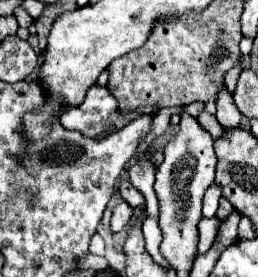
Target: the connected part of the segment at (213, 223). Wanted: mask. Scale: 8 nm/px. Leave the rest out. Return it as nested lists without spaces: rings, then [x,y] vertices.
[[[213,216],[213,218],[203,218],[201,222],[199,222],[199,244],[197,252],[199,255],[204,254],[211,248],[211,244],[213,244],[213,240],[215,240],[215,230],[217,230],[217,226],[219,226],[219,218],[217,216]]]

